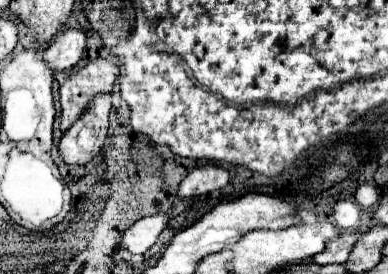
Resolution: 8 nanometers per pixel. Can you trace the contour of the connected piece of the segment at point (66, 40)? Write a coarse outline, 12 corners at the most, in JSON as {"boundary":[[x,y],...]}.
{"boundary":[[66,30],[44,50],[52,72],[74,68],[86,34]]}

